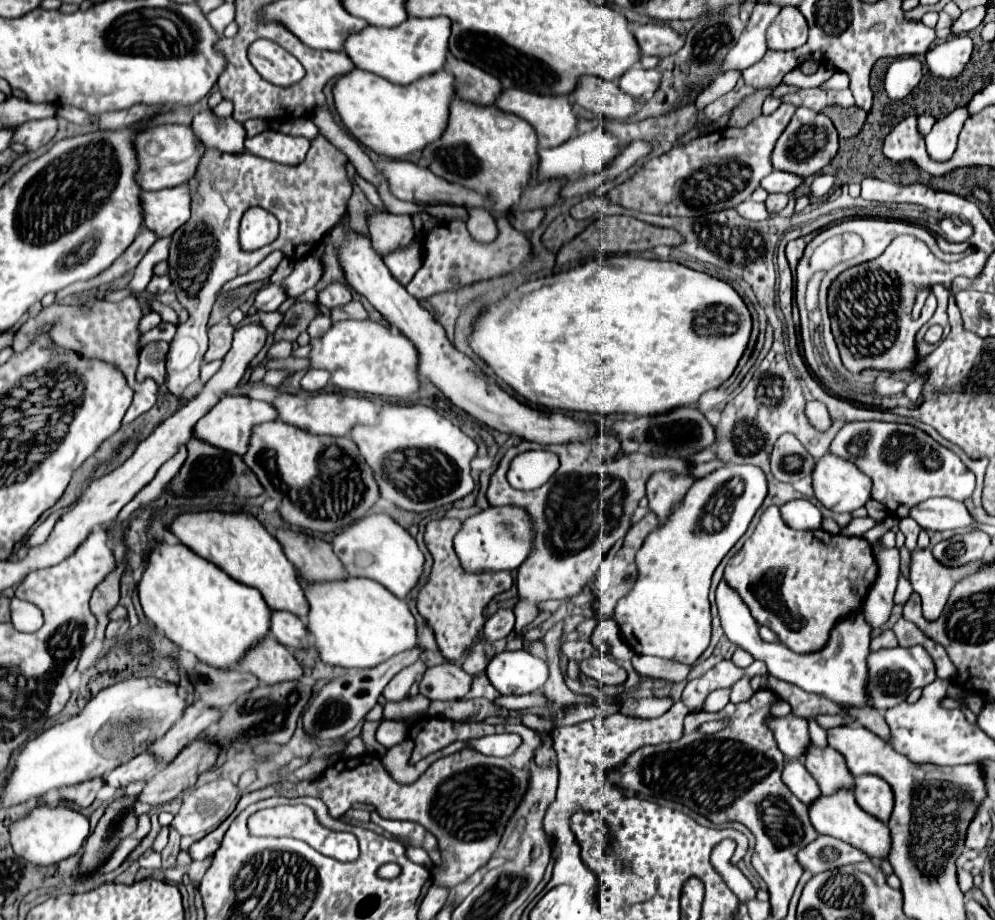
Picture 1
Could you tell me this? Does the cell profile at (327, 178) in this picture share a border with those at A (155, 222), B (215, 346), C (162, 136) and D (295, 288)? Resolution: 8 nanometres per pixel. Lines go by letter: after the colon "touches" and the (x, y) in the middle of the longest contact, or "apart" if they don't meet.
A: touches (189, 209)
B: touches (208, 344)
C: touches (198, 165)
D: touches (302, 257)

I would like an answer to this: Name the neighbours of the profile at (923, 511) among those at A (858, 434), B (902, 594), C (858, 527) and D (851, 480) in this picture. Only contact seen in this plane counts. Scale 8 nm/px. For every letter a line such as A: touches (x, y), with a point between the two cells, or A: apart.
A: touches (933, 497)
B: apart
C: apart
D: apart

